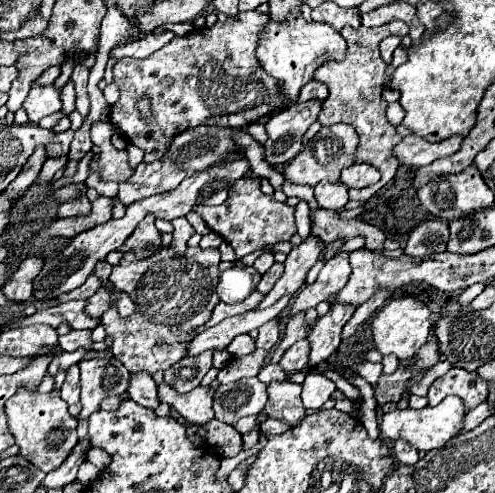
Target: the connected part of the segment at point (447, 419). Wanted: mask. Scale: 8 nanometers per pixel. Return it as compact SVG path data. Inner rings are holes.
M448 396L444 402L440 402L438 406L426 406L422 410L414 410L414 408L406 408L406 410L394 410L385 413L380 424L380 434L392 442L396 440L406 440L408 444L412 444L418 450L432 450L432 448L442 448L452 436L456 436L462 428L462 418L464 418L466 410L464 404L458 396Z

